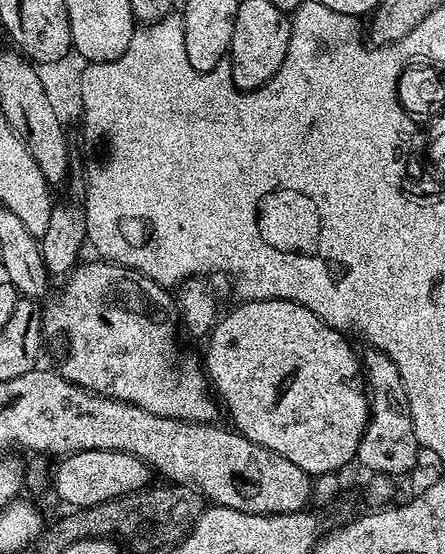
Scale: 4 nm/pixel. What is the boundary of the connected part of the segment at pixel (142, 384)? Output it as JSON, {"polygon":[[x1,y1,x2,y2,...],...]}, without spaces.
{"polygon":[[95,259,96,261,85,260,83,263,77,264,76,268,68,274,63,282,64,290,57,297,52,297,42,309,42,341,46,346,46,353,52,356,51,364,54,366,55,372,62,374,67,381,74,383,83,389,89,389,91,393,97,393,103,397,109,397,115,401,128,401,131,405,142,407,146,411,150,411,154,415,162,415,170,419,182,419,183,421,197,421,202,425,206,425,217,420,216,405,218,409,218,401,214,396,213,390,210,388,207,372,192,357,180,357,180,349,176,346,176,325,181,324,178,312,178,301,175,296,172,297,165,286,159,285,154,279,150,279,146,275,142,275,136,269,128,269,125,265,115,265,112,261,103,259]]}

